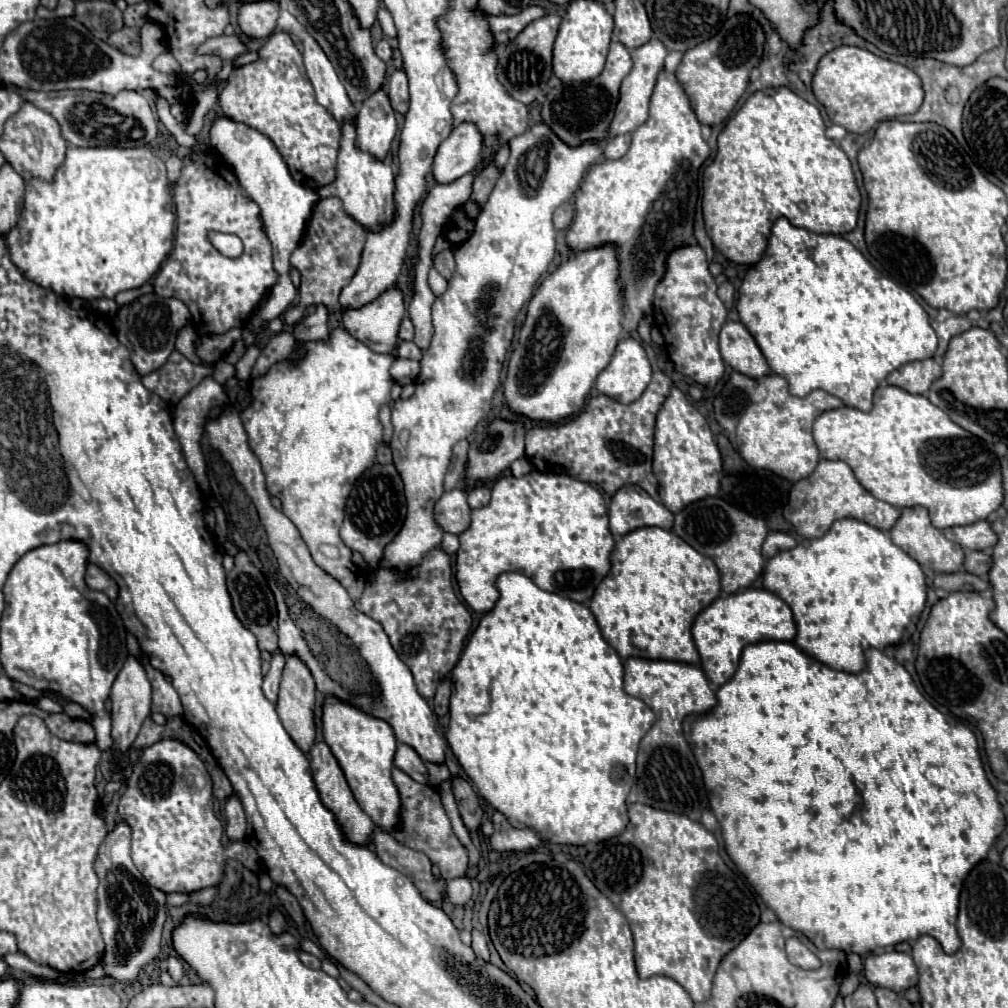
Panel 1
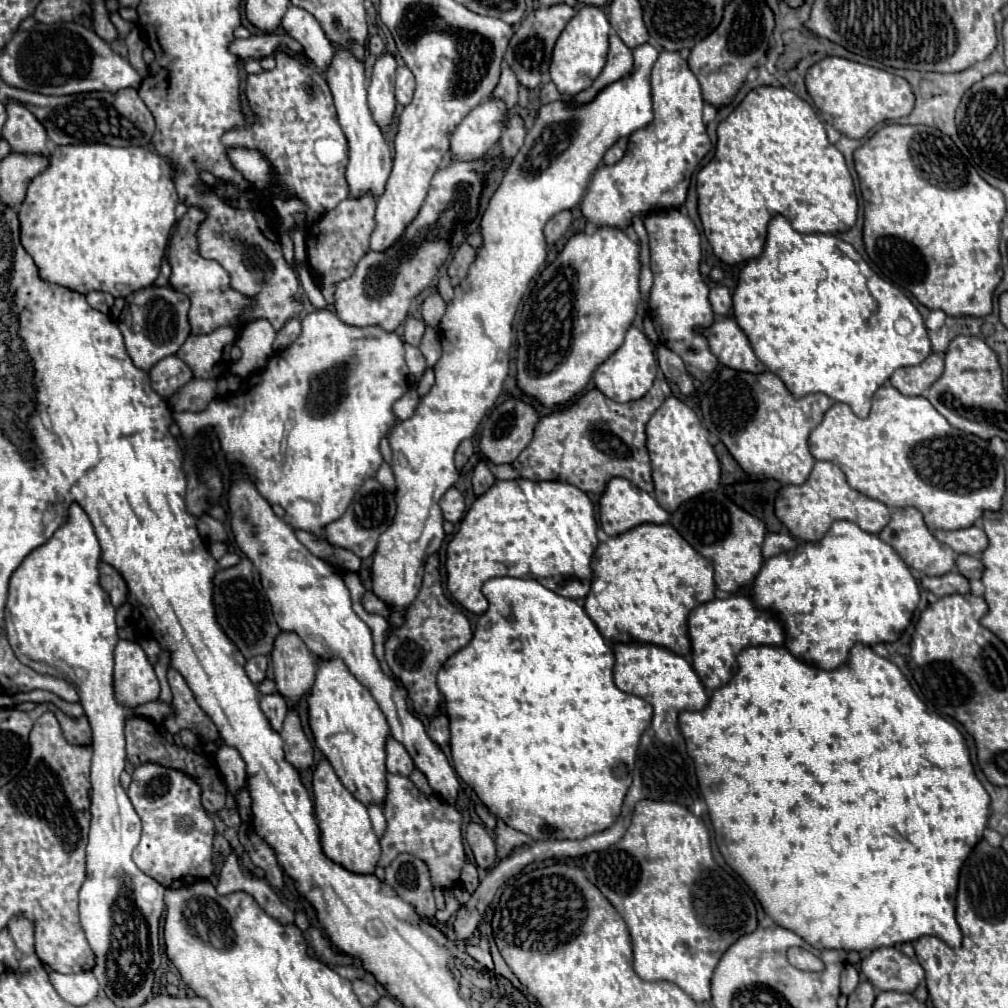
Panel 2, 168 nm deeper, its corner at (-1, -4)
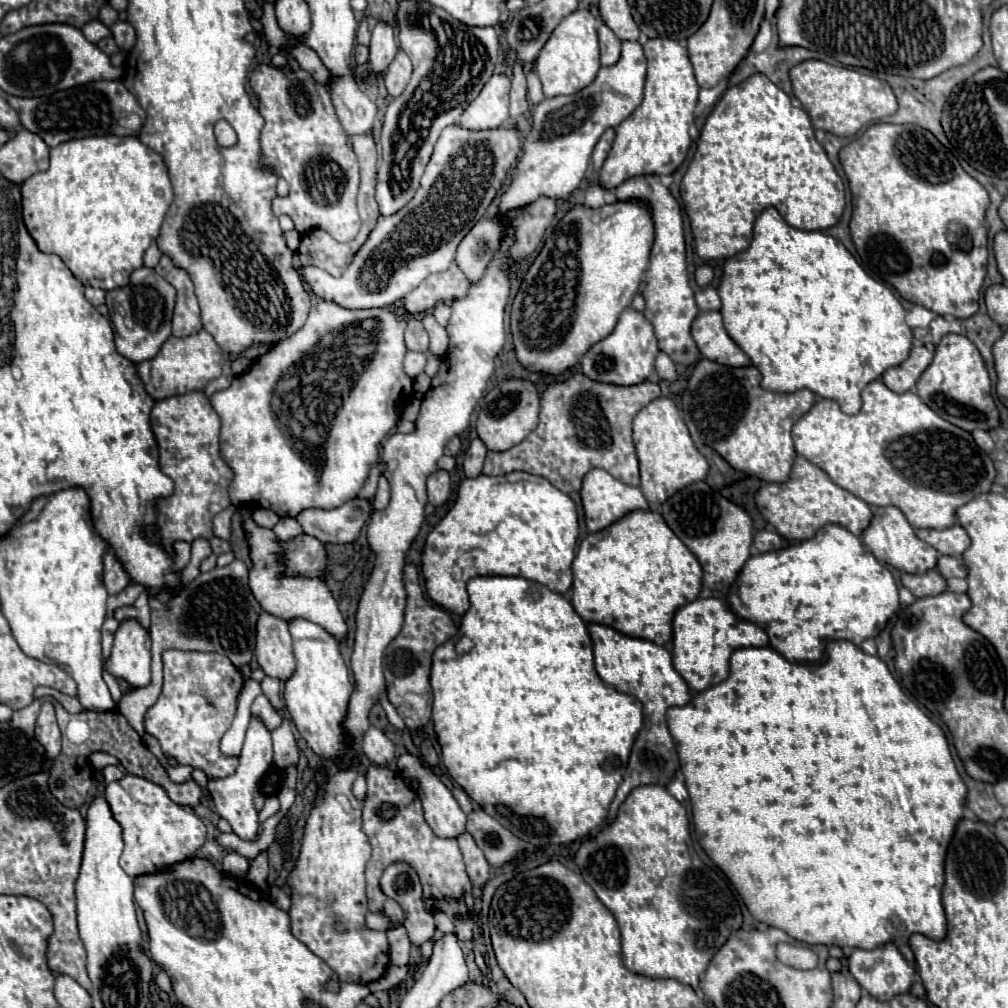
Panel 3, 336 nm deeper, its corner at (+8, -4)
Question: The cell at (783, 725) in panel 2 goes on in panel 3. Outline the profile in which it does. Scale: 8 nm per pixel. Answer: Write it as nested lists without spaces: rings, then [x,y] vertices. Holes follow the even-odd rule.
[[[846,640],[828,642],[826,652],[828,660],[824,664],[796,664],[782,658],[782,654],[770,646],[738,648],[730,658],[730,676],[724,682],[696,694],[686,706],[668,708],[666,720],[672,738],[676,738],[680,770],[690,792],[696,838],[712,862],[736,886],[750,914],[768,926],[784,930],[798,942],[874,950],[886,942],[908,938],[914,932],[942,940],[946,936],[946,916],[942,908],[944,858],[950,838],[954,836],[954,826],[964,818],[966,784],[956,770],[942,728],[902,692],[878,656],[870,656]]]

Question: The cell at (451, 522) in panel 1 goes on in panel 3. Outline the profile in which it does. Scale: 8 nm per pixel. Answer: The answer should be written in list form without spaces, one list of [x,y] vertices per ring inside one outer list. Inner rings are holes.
[[[438,470],[428,478],[428,502],[432,506],[442,506],[450,496],[450,476],[444,470]]]

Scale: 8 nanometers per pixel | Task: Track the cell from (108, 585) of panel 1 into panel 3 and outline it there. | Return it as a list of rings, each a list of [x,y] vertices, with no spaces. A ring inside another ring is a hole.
[[[112,552],[104,554],[104,576],[102,576],[102,580],[104,580],[108,594],[118,594],[130,584],[128,574],[124,572],[122,564],[116,560],[116,556]]]

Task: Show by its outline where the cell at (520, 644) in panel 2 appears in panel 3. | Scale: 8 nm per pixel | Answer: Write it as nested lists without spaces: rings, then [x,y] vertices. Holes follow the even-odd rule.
[[[478,576],[468,582],[470,594],[470,610],[464,614],[458,636],[450,642],[436,648],[432,656],[432,674],[430,686],[434,694],[434,708],[432,720],[434,730],[442,748],[442,762],[448,768],[448,774],[466,790],[466,794],[480,804],[486,814],[506,826],[514,836],[532,844],[532,846],[548,846],[548,844],[570,844],[576,838],[582,838],[596,830],[608,816],[608,806],[616,794],[616,788],[622,782],[630,748],[634,738],[642,726],[642,704],[614,688],[608,688],[594,670],[594,654],[592,654],[592,640],[588,634],[588,626],[584,620],[574,612],[572,604],[544,584],[514,578],[514,576]]]

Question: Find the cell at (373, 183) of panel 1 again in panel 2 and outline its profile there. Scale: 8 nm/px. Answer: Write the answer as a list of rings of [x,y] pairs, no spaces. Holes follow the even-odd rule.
[[[337,46],[333,50],[331,64],[325,72],[327,84],[333,92],[335,98],[335,108],[337,108],[337,118],[339,126],[343,128],[347,142],[349,142],[349,164],[347,164],[347,182],[351,188],[351,196],[359,196],[363,192],[373,192],[379,196],[383,192],[383,186],[389,178],[391,172],[391,152],[389,146],[383,138],[381,128],[373,120],[373,114],[367,104],[367,76],[365,76],[365,64],[357,60],[351,52],[351,48]]]

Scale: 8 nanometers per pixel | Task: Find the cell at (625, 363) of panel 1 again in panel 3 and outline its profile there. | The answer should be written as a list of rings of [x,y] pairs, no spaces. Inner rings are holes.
[[[626,308],[620,314],[620,320],[614,332],[602,342],[594,344],[582,356],[580,366],[582,366],[582,372],[588,378],[594,378],[596,382],[606,382],[606,384],[616,384],[616,386],[634,386],[638,382],[644,382],[646,376],[652,372],[656,354],[658,354],[658,344],[656,344],[656,336],[652,332],[650,322],[644,318],[642,312]]]

